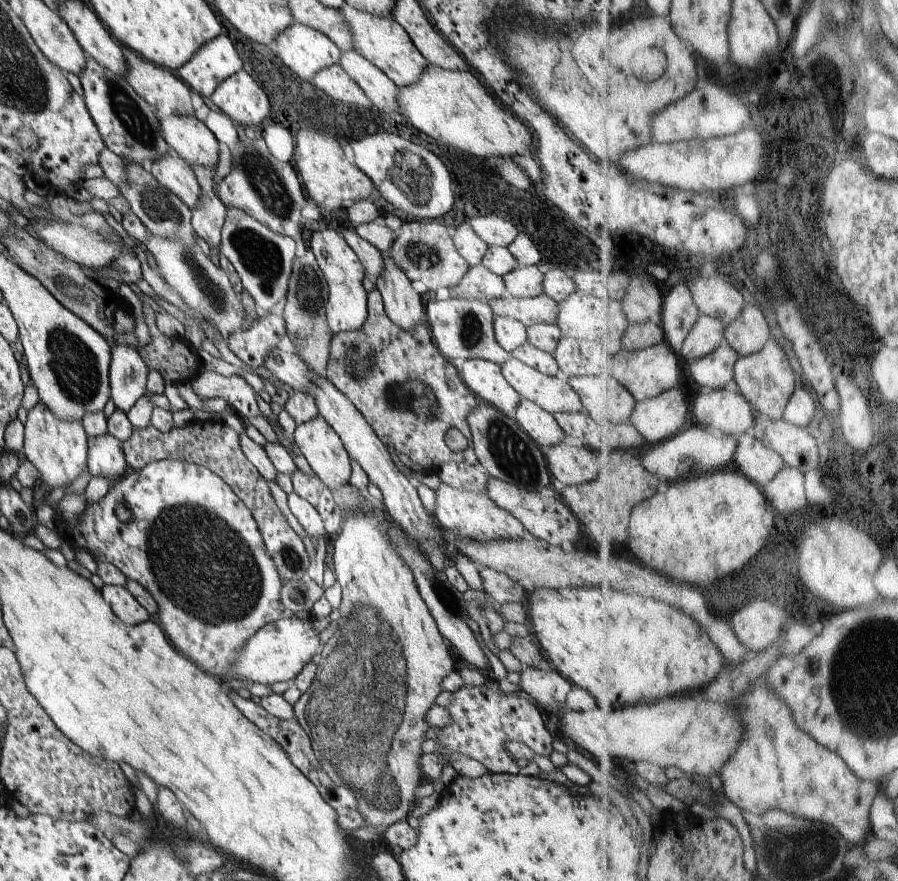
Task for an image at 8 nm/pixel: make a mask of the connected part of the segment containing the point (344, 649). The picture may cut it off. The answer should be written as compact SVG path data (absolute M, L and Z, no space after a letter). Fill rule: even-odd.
M345 515L347 520L344 527L341 532L335 535L335 549L334 556L332 556L335 578L337 578L337 582L340 583L342 589L342 599L339 607L341 618L337 620L339 628L332 639L320 651L321 661L318 662L315 679L310 688L303 692L299 700L293 705L293 712L300 726L312 740L314 750L322 750L322 754L326 754L326 758L330 758L330 762L334 762L334 766L338 766L338 770L342 770L342 778L346 778L346 786L352 788L358 810L364 816L364 825L366 827L376 826L376 828L380 828L382 832L385 832L396 821L406 820L412 812L414 804L416 804L414 792L416 792L416 788L418 788L419 782L422 780L420 756L423 753L420 746L426 740L424 734L431 727L427 721L427 712L431 706L436 704L436 698L442 692L442 681L455 669L452 656L450 656L450 646L442 634L439 633L436 621L431 615L428 605L422 600L416 588L413 574L410 572L408 565L399 557L399 554L390 544L385 531L385 521L379 521L373 515Z

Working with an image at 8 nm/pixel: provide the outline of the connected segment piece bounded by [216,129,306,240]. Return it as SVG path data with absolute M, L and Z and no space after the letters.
M256 130L256 138L250 140L246 135L240 136L231 148L232 169L216 186L216 194L226 208L234 207L246 212L260 224L285 237L300 240L302 228L303 188L292 162L278 161L266 147L261 130Z

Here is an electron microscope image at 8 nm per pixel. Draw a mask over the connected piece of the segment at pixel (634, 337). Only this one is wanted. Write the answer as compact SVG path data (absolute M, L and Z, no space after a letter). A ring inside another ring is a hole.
M660 320L636 323L627 332L623 348L629 351L649 349L668 340L667 330Z

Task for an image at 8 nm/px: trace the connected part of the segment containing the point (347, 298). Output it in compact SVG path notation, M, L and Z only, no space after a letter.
M327 229L325 232L316 231L310 238L309 249L317 258L319 269L325 276L329 288L329 298L325 306L325 313L331 335L347 334L358 330L366 320L367 292L364 289L365 268L353 249L345 243L340 232Z

